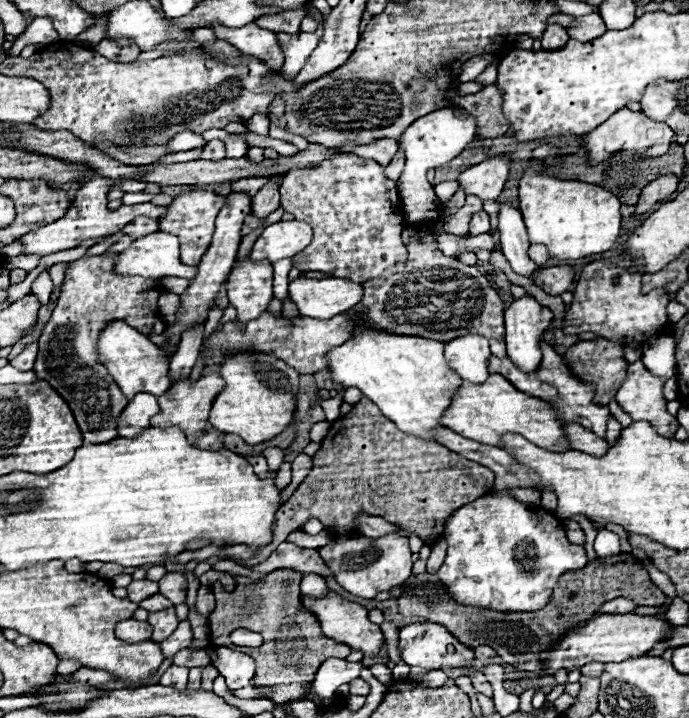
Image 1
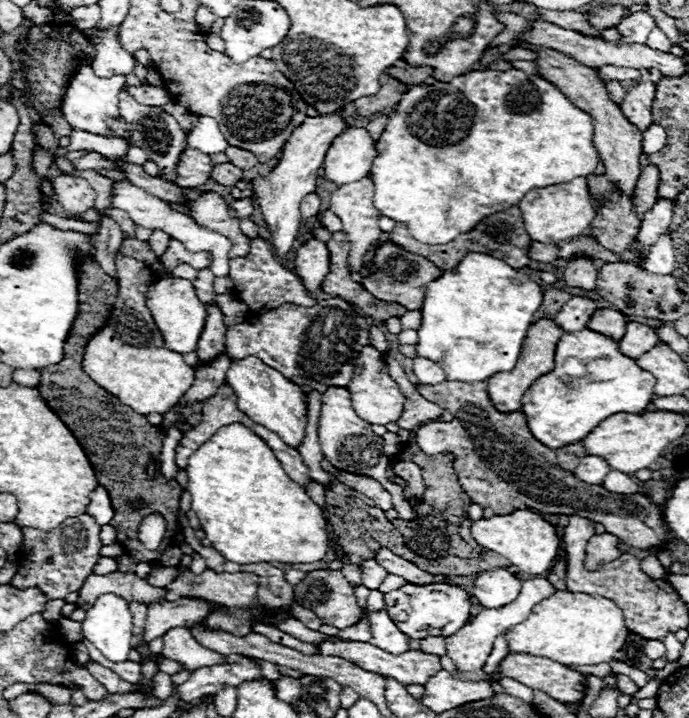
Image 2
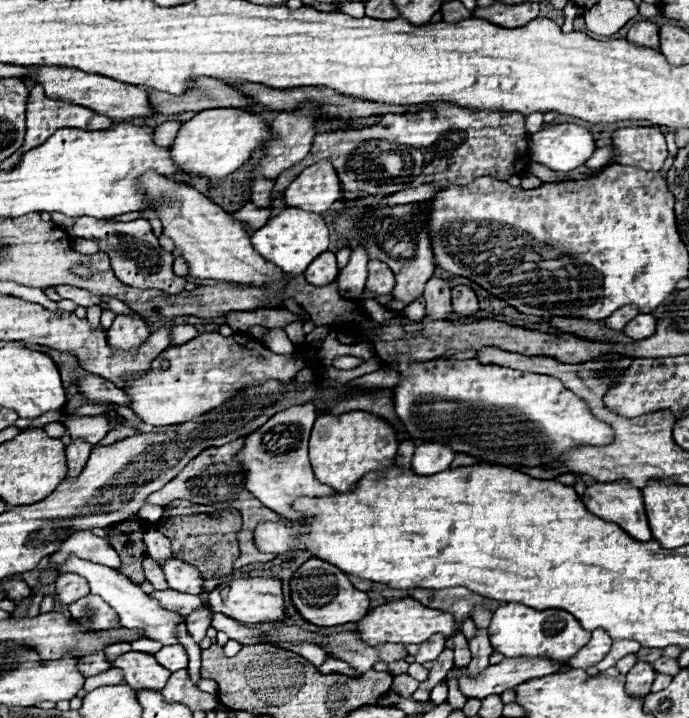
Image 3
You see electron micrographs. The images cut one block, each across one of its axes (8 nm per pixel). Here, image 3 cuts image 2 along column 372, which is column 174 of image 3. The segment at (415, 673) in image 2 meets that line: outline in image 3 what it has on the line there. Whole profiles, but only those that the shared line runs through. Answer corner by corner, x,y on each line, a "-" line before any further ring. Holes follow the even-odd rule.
174,644
174,646
164,646
158,654
154,654
156,660
170,672
176,672
176,670
182,670
188,666
188,654
184,650
184,646
180,644

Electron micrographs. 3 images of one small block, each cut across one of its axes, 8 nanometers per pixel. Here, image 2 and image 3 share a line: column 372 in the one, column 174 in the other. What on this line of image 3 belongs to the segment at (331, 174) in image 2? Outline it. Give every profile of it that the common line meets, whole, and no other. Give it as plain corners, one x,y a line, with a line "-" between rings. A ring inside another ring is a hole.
202,110
192,120
184,122
170,146
170,154
184,172
220,180
246,164
252,152
264,148
268,140
272,140
270,124
254,110

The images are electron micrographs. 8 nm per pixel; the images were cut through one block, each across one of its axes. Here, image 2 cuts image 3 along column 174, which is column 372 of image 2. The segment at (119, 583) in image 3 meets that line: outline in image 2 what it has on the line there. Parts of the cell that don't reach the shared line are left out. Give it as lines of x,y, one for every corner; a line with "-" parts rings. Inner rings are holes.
386,610
370,612
370,626
372,626
372,640
370,644
390,652
390,654
402,654
408,650
408,636
398,630
398,626
392,622

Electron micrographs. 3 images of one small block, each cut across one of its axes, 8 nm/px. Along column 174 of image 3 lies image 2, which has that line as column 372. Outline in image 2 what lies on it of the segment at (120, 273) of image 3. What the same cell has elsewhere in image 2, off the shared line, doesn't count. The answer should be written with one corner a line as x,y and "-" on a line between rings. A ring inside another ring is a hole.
384,242
384,246
378,248
378,252
374,256
374,262
378,264
380,270
376,274
366,276
362,286
370,294
374,294
376,298
386,300
386,302
402,304
408,310
420,310
420,306
424,302
424,296
426,296
426,286
442,276
442,270
438,270
438,266
434,266
430,260
426,260
418,254
412,254
408,250
402,250
402,248
398,248
390,242

